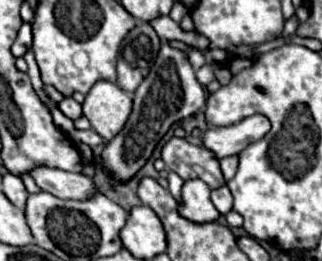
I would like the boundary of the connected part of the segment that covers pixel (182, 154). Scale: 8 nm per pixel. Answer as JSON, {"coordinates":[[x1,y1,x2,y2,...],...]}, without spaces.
{"coordinates":[[171,138,163,150,161,158,169,170,177,172,183,180,203,180,211,190,225,186,221,162,213,152,203,146,193,146,185,138]]}

